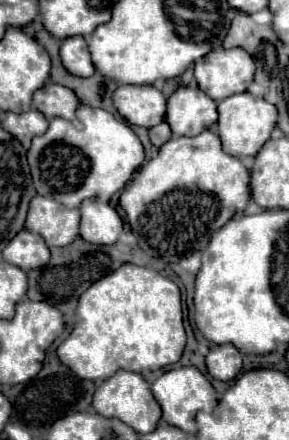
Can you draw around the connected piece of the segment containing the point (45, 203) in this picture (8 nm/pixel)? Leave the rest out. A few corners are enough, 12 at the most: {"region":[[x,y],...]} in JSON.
{"region":[[35,196],[25,228],[47,246],[79,234],[79,208]]}

